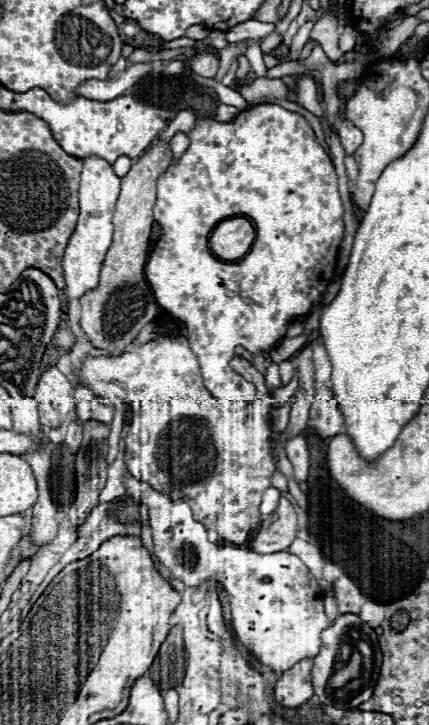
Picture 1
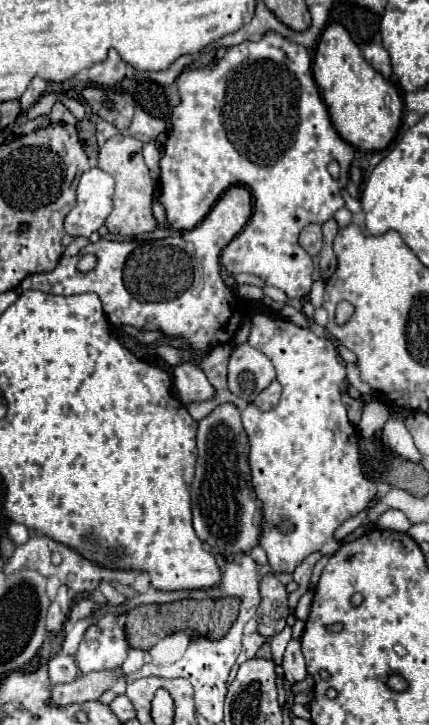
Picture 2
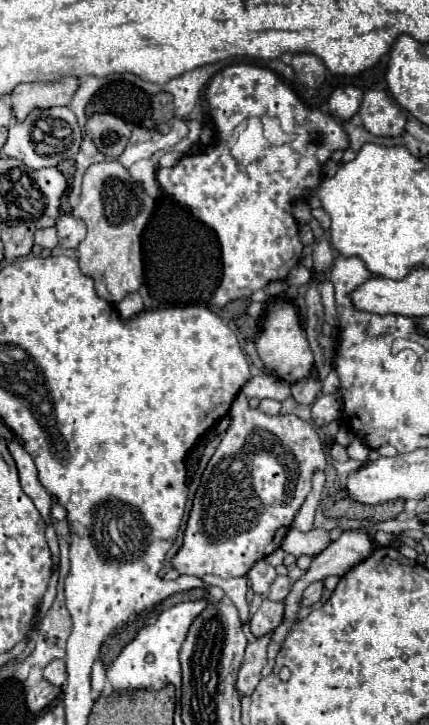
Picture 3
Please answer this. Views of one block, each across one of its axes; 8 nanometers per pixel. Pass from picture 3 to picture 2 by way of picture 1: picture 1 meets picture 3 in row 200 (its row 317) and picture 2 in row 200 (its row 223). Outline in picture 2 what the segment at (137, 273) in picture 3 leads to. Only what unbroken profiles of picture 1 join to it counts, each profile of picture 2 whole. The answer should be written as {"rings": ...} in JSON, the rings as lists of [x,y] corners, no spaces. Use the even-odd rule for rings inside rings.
{"rings":[[[116,134],[112,136],[98,154],[98,168],[112,174],[116,180],[116,192],[114,192],[114,210],[110,212],[106,226],[112,234],[132,236],[132,234],[144,234],[152,232],[158,222],[152,214],[152,200],[154,200],[154,180],[150,178],[148,166],[142,158],[142,142],[128,134]]]}

